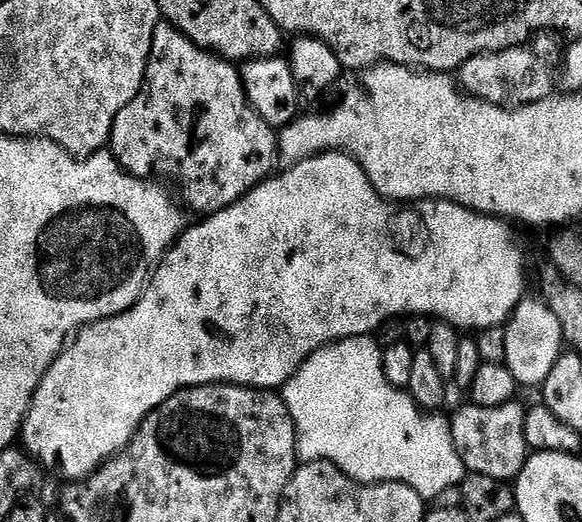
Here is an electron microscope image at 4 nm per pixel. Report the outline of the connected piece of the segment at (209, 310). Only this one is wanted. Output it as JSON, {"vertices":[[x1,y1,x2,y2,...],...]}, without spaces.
{"vertices":[[320,153,318,157,294,162,281,173,268,177,263,184,256,189,250,189,240,201,227,209,200,220,203,221,200,225,195,225,192,229,190,226,156,265,147,290,132,309,126,309,116,317,107,317,80,329,74,340,59,354,41,379,21,430,22,448,44,470,52,469,53,472,68,477,66,480,71,483,90,477,110,457,117,456,130,445,133,435,152,411,182,389,192,389,198,385,247,385,250,389,279,391,318,349,324,349,335,341,344,341,346,337,374,334,392,319,414,315,438,319,460,331,482,331,494,329,510,321,511,314,519,302,524,300,523,288,527,285,527,269,523,266,523,249,519,246,518,235,510,229,512,226,504,218,475,213,455,201,428,199,398,205,376,191,363,168,349,153]]}

